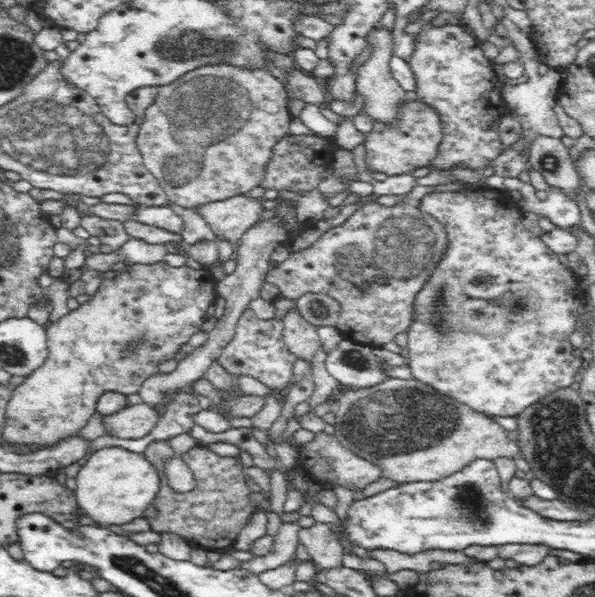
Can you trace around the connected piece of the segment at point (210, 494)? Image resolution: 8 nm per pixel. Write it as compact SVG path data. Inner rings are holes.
M169 440L152 441L143 454L158 469L160 475L160 488L152 502L158 514L153 518L143 517L148 520L150 530L154 532L176 534L193 547L220 552L232 546L253 514L260 512L260 504L250 499L250 495L254 493L247 485L245 466L238 456L220 456L208 446L195 446L177 455ZM176 456L190 467L196 479L196 486L188 492L178 492L168 484L165 464Z

